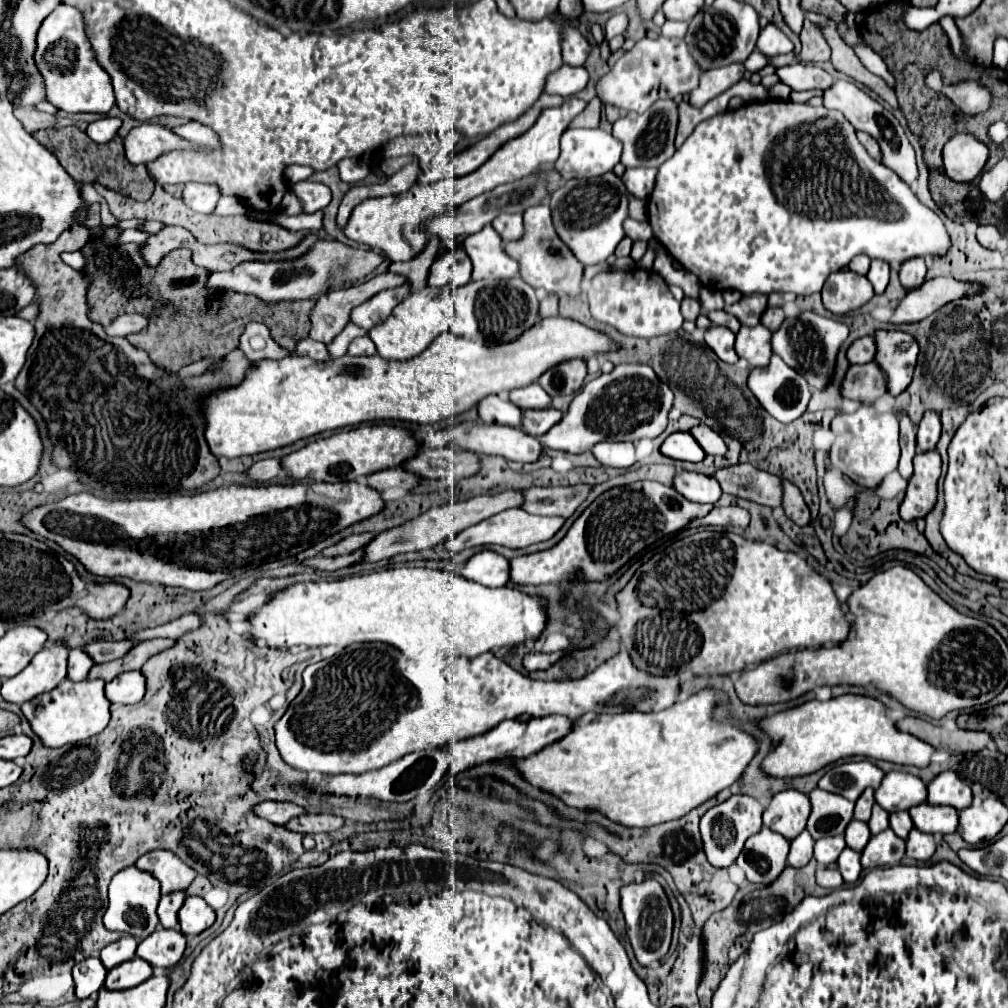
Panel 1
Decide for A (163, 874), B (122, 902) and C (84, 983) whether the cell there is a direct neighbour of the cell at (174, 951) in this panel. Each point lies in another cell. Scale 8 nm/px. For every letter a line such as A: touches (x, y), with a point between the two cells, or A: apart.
A: apart
B: touches (148, 935)
C: apart

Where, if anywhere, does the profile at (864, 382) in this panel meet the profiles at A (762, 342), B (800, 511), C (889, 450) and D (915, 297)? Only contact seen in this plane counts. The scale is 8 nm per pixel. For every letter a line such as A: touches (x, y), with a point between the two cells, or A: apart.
A: apart
B: apart
C: touches (865, 403)
D: apart

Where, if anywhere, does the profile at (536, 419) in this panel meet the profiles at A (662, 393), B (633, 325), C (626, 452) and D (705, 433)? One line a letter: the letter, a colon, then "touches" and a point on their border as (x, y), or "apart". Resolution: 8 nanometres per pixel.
A: touches (551, 426)
B: apart
C: apart
D: apart

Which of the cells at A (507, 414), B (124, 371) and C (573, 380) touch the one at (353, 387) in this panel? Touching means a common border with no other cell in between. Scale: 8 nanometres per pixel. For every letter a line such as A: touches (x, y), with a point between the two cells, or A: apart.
A: touches (488, 395)
B: touches (205, 416)
C: touches (561, 363)

